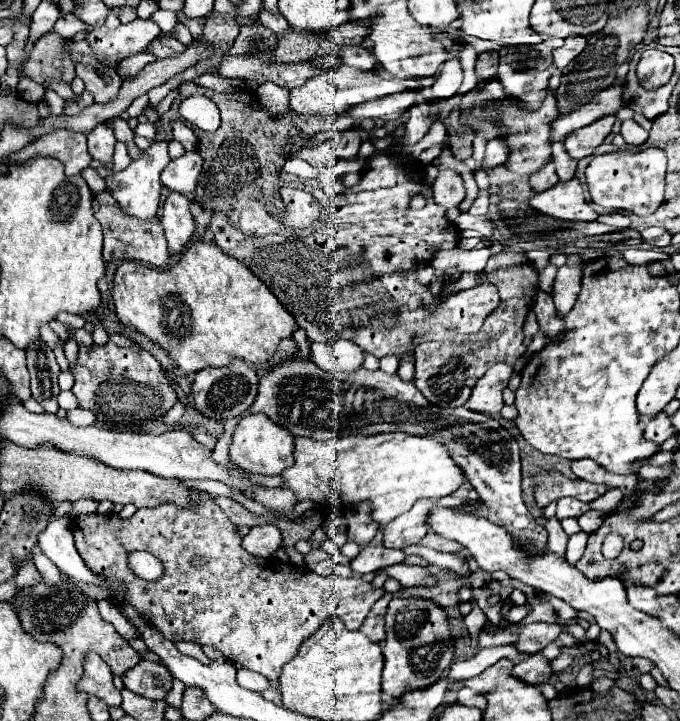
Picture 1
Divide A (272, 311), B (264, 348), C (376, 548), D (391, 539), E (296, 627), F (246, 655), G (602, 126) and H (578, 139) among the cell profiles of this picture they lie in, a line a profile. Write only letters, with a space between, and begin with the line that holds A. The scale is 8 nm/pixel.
A B
C
D
E F
G H

